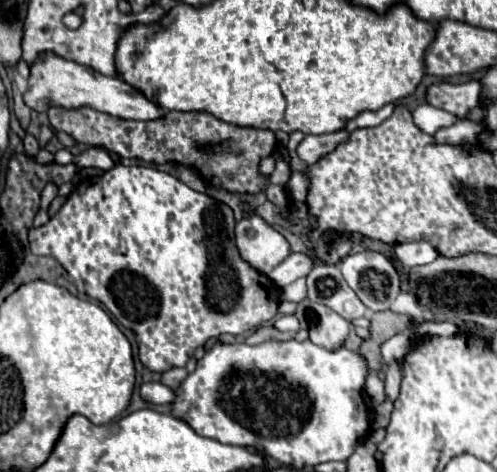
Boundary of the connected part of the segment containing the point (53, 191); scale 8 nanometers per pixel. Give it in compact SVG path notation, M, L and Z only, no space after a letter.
M49 182L41 192L41 209L47 210L55 196L57 196L57 186L53 182Z

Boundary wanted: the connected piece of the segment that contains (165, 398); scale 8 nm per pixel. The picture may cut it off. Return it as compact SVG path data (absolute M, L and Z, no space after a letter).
M149 382L149 384L141 386L141 398L151 404L171 404L175 394L169 386L165 386L161 382Z

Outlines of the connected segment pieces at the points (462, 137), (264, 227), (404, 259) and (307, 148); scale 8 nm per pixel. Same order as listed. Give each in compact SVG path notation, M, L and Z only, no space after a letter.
M459 120L449 128L441 128L433 134L435 142L441 144L459 144L459 142L471 142L477 132L481 130L481 122L471 122L471 120Z
M257 214L237 222L235 244L239 256L261 274L269 274L289 256L287 240Z
M409 242L405 246L397 244L395 246L395 256L403 266L411 268L411 266L421 266L421 264L433 262L439 256L439 252L429 242Z
M339 130L339 132L333 132L333 134L319 134L319 136L307 134L303 138L303 142L299 144L297 154L307 164L313 164L319 158L323 158L325 154L333 152L341 142L347 142L349 140L349 134L351 134L349 130Z

